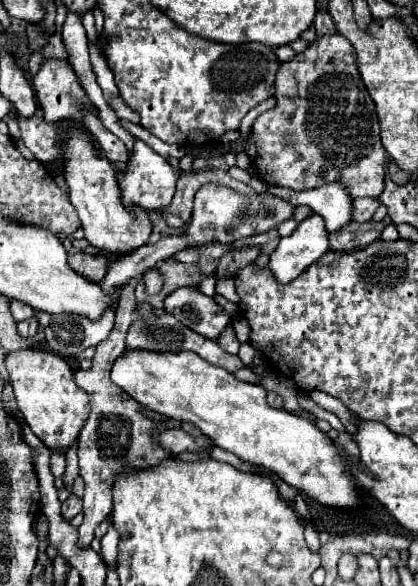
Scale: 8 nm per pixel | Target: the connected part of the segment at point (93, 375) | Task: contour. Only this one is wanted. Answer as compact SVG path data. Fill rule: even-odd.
M135 276L127 282L125 286L125 298L121 298L119 310L115 314L115 326L105 342L101 342L95 348L93 356L93 366L87 372L77 372L75 382L85 394L89 396L89 416L85 426L81 428L79 434L79 474L85 480L85 494L83 494L83 524L79 526L79 544L89 546L93 540L95 528L101 524L103 518L111 514L113 498L111 498L111 482L113 476L125 466L135 466L135 468L145 468L145 466L155 466L159 460L171 456L167 450L161 450L161 446L153 446L149 442L149 434L145 434L145 426L149 426L149 418L141 414L141 406L129 398L119 386L113 386L109 382L109 366L113 364L113 358L125 350L125 336L127 330L133 322L133 296L135 296L135 286L141 278Z

